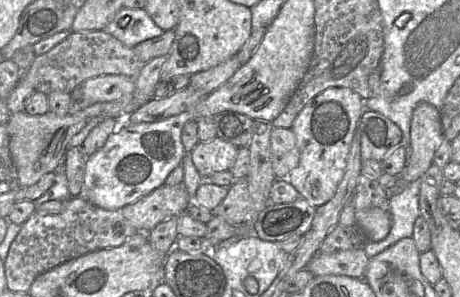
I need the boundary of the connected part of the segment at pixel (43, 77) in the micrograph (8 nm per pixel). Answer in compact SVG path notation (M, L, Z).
M103 30L71 32L48 52L36 56L28 69L22 71L22 81L31 82L36 92L47 96L53 91L71 93L85 80L100 75L125 75L136 79L144 66L132 48Z

